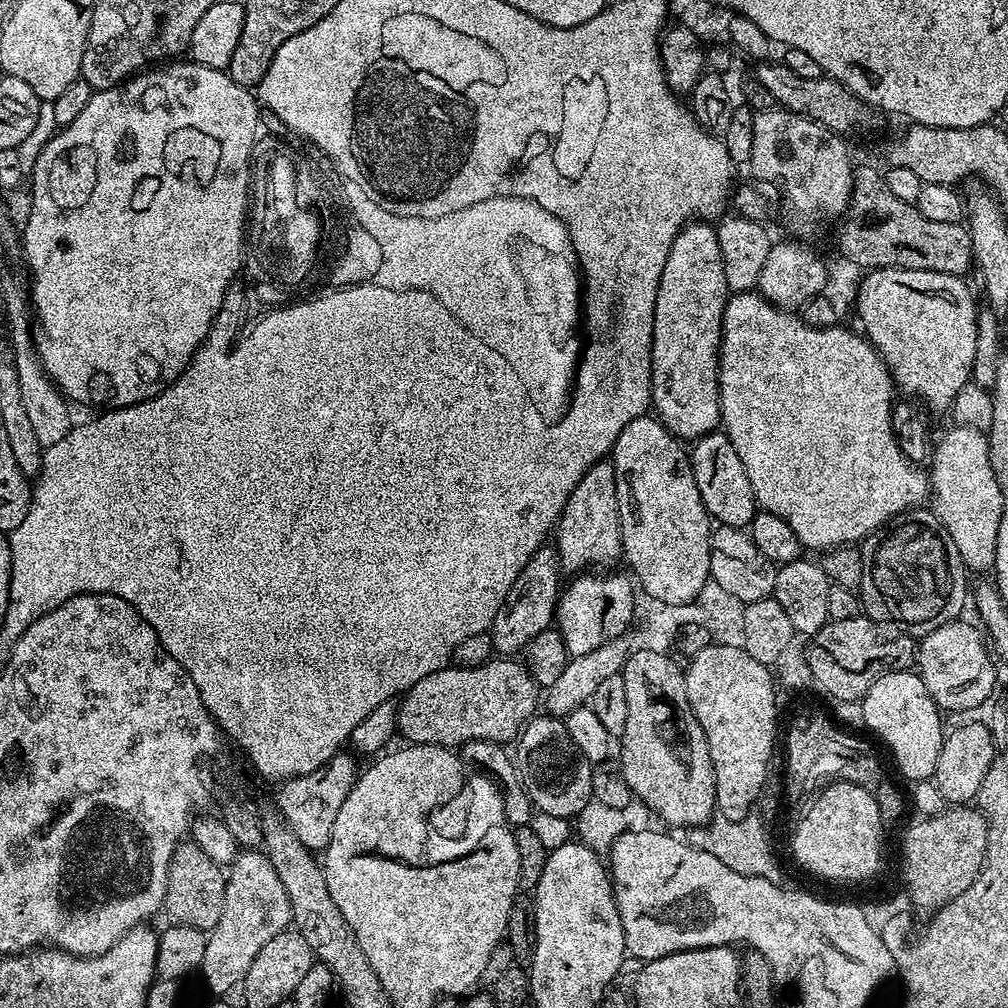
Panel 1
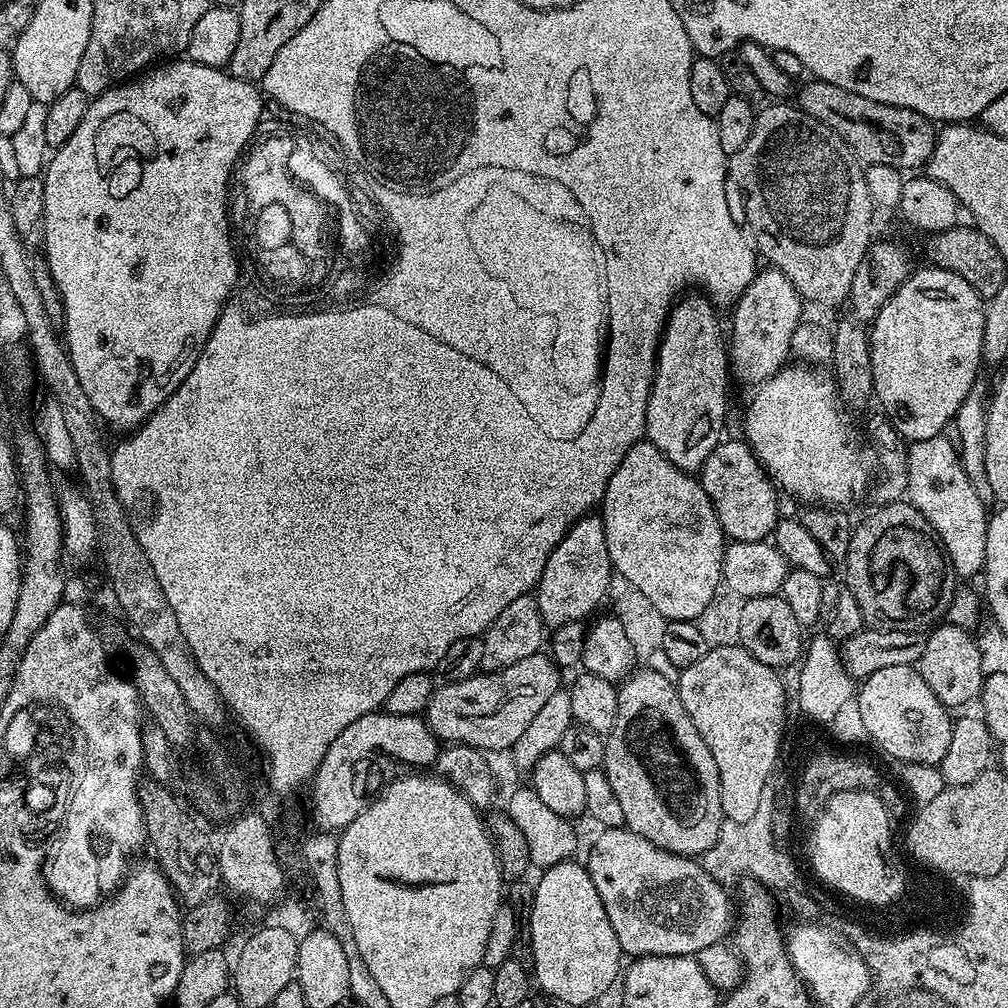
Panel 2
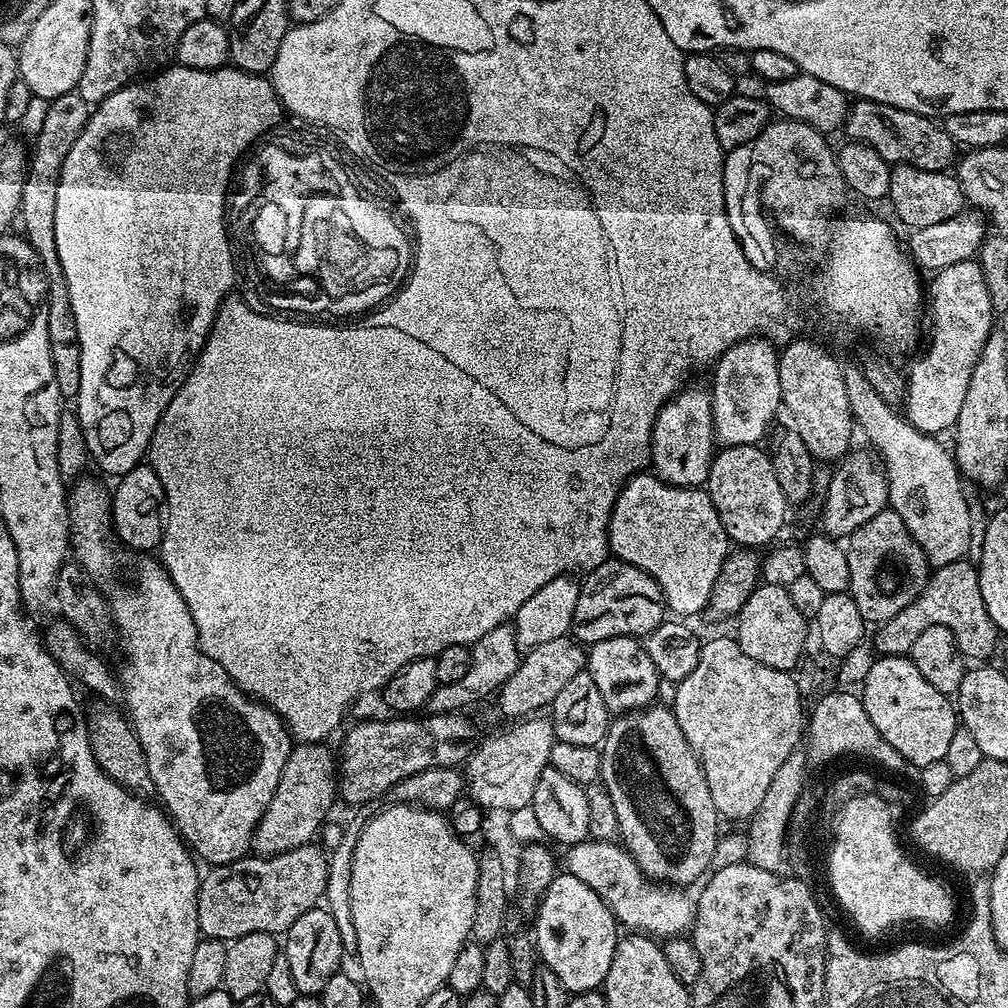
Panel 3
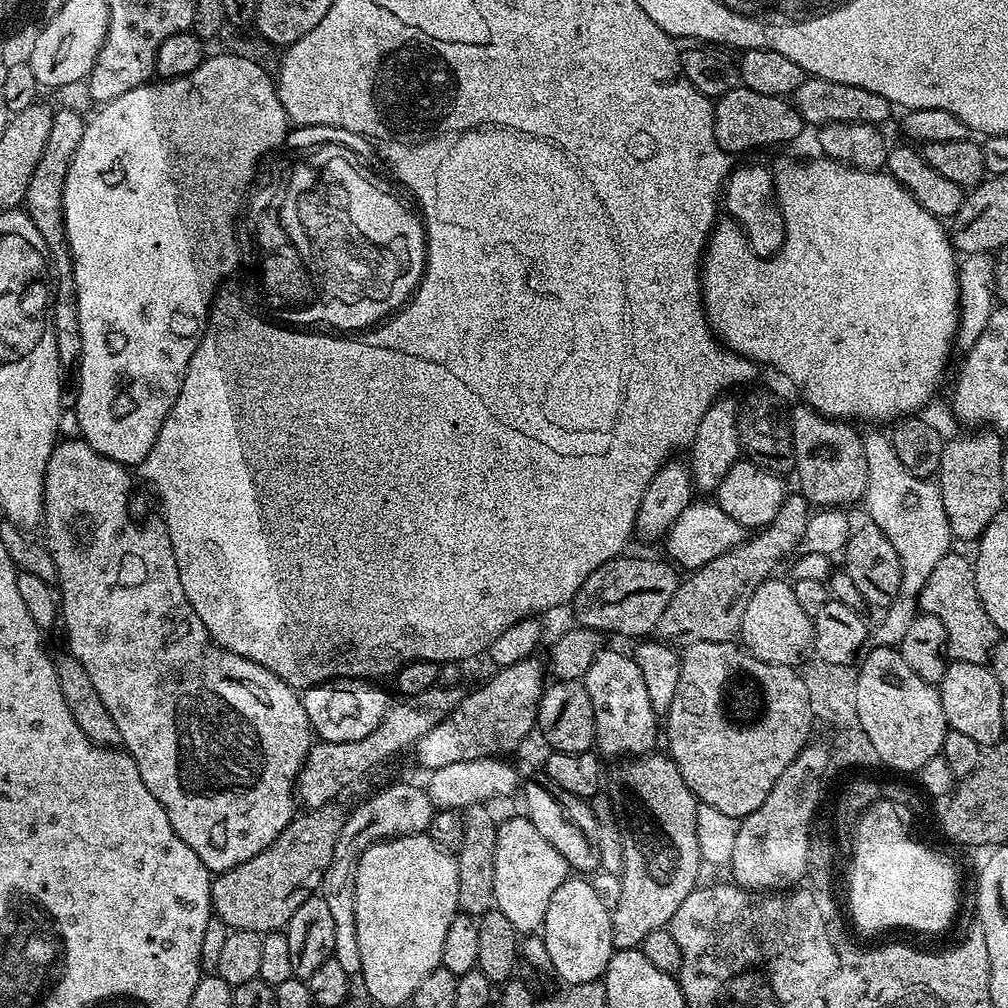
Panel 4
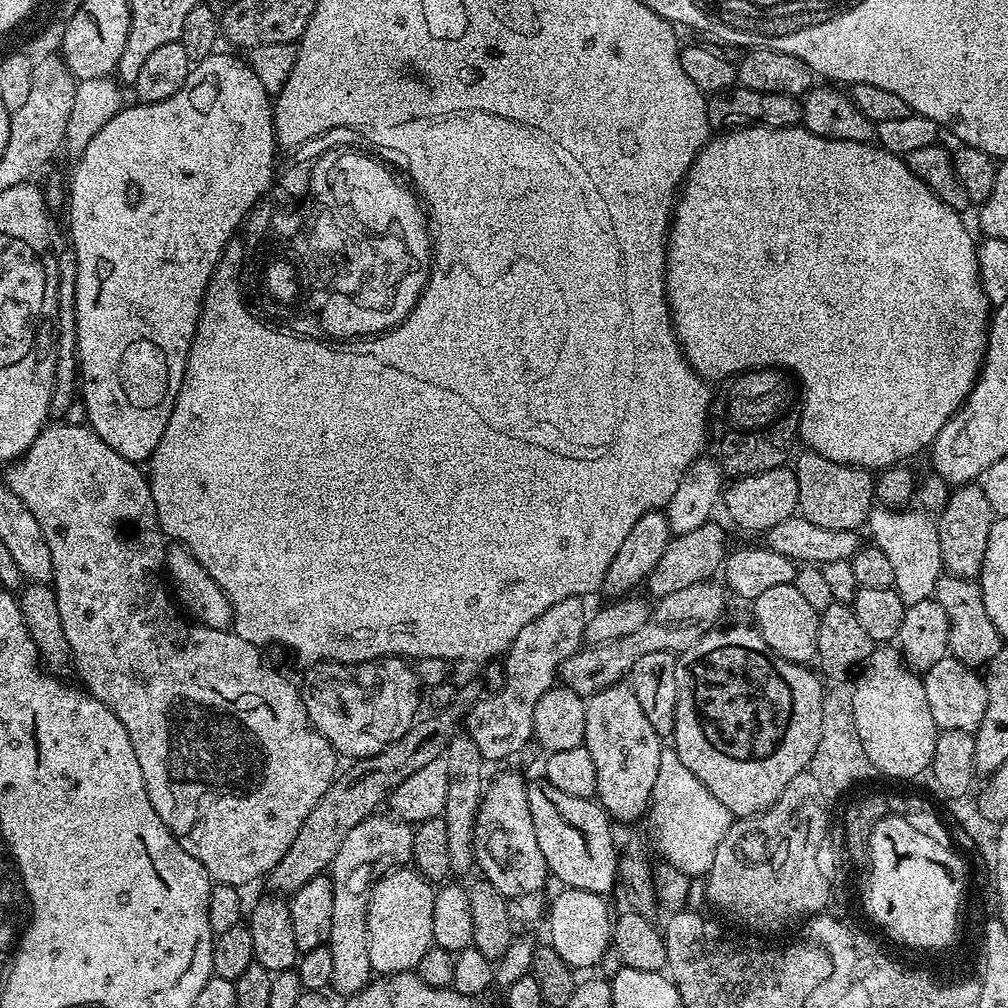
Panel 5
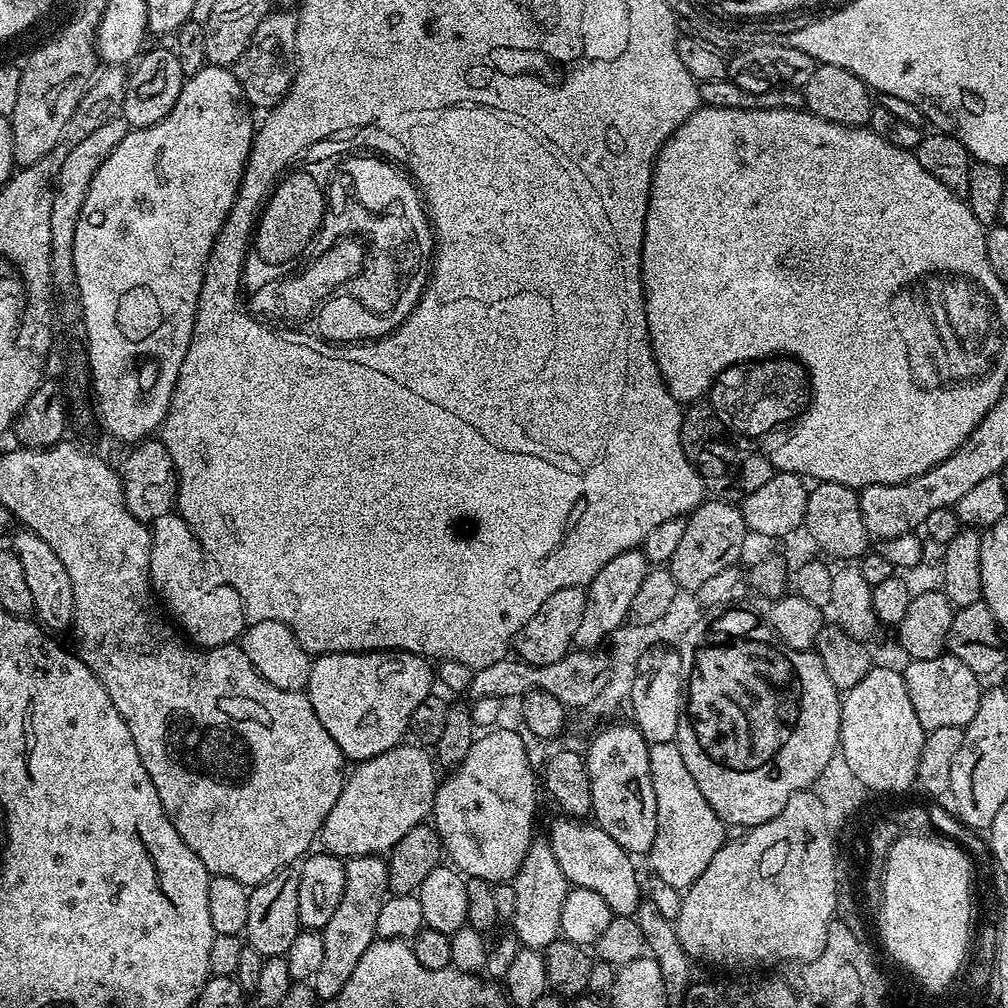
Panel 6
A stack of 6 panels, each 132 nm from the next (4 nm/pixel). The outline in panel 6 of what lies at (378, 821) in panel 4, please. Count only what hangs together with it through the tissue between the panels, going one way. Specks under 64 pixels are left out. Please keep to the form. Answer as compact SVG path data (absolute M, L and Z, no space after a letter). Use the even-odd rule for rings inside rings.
M383 855L353 856L345 863L344 869L346 890L342 894L342 902L338 902L338 910L334 910L330 922L326 922L322 930L322 968L310 981L321 1002L330 1001L340 993L342 986L346 986L350 974L354 974L362 954L366 954L372 941L377 939L378 913L389 895L388 862Z

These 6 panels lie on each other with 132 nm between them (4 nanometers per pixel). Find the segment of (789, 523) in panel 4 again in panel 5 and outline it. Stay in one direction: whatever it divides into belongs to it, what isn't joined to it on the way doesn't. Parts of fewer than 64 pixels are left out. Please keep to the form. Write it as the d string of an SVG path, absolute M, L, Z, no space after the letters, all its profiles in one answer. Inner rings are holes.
M704 581L686 586L677 593L659 597L641 629L615 639L611 644L587 645L560 664L559 681L585 698L627 677L637 660L645 654L671 652L679 654L718 625L726 606L726 592L721 583Z

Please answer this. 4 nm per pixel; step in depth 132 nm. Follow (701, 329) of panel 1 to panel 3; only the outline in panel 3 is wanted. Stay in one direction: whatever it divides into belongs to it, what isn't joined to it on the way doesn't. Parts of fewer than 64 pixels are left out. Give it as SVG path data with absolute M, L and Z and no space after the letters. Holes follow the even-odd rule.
M707 387L681 388L671 400L664 403L652 427L650 464L655 475L676 488L707 485L712 458L717 448L711 391Z

